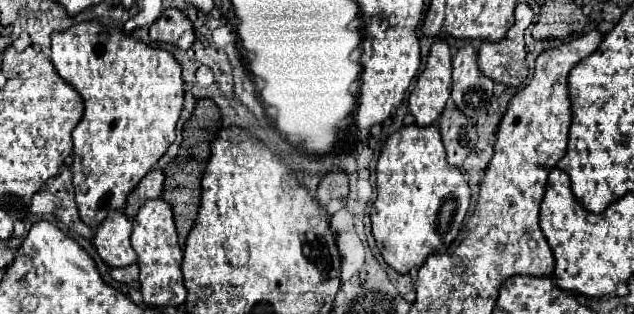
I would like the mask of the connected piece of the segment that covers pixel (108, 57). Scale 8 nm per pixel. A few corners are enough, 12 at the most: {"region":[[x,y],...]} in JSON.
{"region":[[97,22],[51,36],[85,102],[87,226],[125,208],[173,144],[181,66]]}

